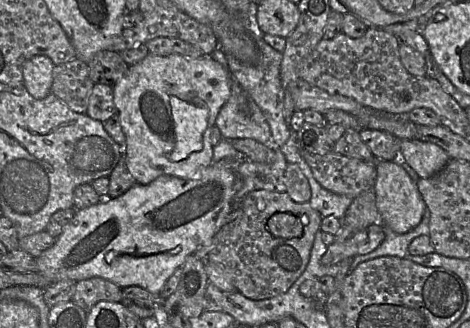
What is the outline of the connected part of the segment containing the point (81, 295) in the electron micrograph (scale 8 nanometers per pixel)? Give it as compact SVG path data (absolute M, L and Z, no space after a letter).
M93 277L76 282L72 301L88 312L101 301L121 302L122 288L101 277Z

